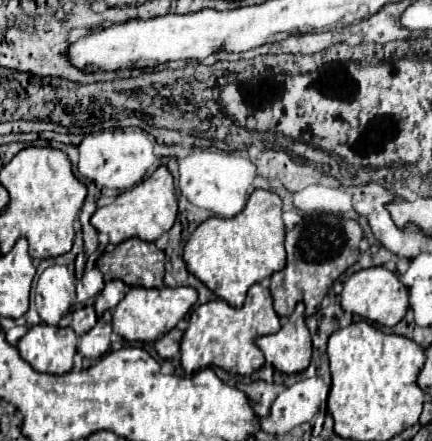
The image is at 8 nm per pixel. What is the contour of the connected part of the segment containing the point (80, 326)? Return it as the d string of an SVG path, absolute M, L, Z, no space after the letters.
M83 306L79 310L71 310L59 322L59 326L71 326L77 336L87 334L95 324L97 324L97 314L95 314L93 306Z

